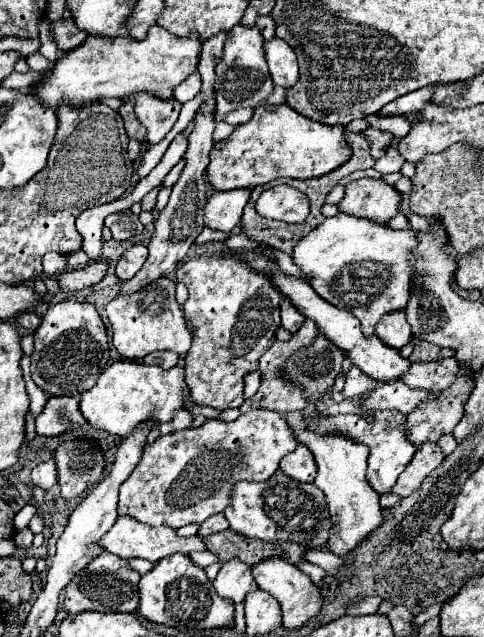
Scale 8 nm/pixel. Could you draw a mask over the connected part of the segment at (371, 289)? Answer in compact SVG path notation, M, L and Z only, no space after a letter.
M338 213L334 217L324 219L324 223L314 227L294 245L292 261L294 265L300 267L304 279L322 299L326 299L334 307L348 309L354 317L360 319L362 331L366 331L366 335L374 335L374 323L378 323L382 315L390 311L406 309L410 297L410 283L414 275L414 269L410 265L410 251L414 243L416 243L416 233L412 229L396 231L386 225L370 223L368 219L358 219L346 213Z

